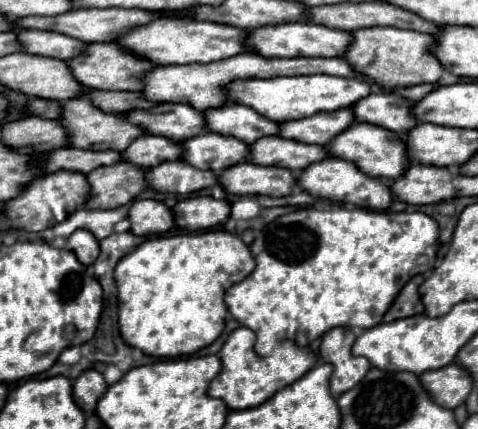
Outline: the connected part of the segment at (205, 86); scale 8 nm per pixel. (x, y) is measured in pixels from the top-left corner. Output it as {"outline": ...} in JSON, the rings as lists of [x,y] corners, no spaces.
{"outline":[[[239,54],[209,64],[183,64],[183,66],[159,66],[145,76],[147,98],[153,102],[181,102],[193,104],[197,110],[221,108],[229,104],[229,84],[249,78],[275,78],[275,76],[299,76],[299,74],[331,74],[343,78],[365,78],[351,68],[343,58],[263,58],[261,54]]]}

